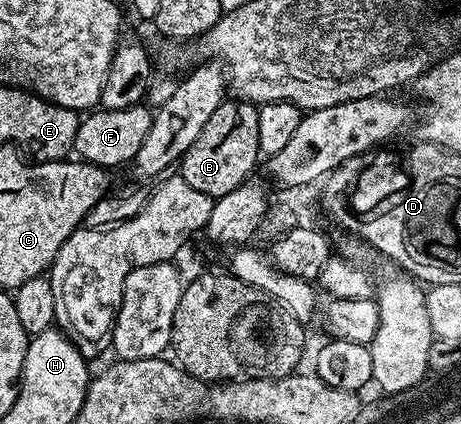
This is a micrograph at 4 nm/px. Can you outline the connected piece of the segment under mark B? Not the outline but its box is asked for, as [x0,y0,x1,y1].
[177,99,261,198]

